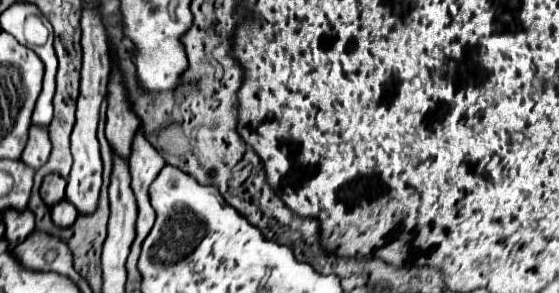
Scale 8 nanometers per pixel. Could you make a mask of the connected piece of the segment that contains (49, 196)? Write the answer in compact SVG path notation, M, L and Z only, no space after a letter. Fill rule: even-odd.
M49 174L49 178L43 178L41 198L47 206L61 202L65 198L65 178L61 178L59 174Z

